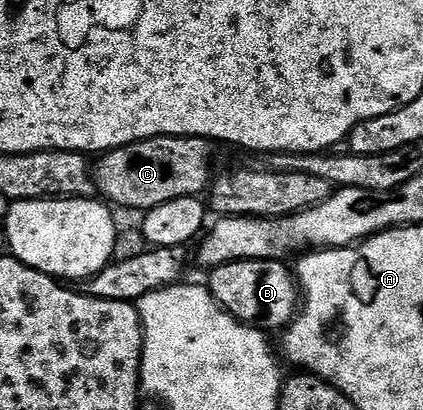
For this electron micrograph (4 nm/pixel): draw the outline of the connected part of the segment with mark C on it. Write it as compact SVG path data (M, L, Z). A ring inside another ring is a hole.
M151 137L110 149L95 162L94 185L113 206L139 211L170 203L170 199L200 197L214 180L212 148L213 142L206 137Z

